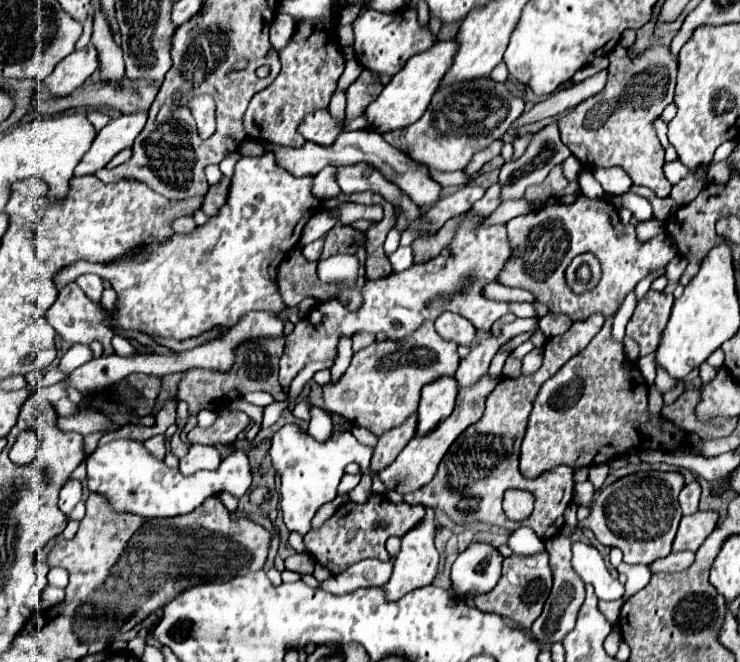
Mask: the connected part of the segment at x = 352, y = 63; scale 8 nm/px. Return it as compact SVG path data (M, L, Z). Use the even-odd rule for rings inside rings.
M356 59L346 61L345 69L340 79L337 82L336 91L347 89L361 74L363 66Z

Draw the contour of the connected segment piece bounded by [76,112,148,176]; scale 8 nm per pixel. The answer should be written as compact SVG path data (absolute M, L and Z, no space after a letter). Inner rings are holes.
M136 112L110 120L98 132L96 142L92 142L92 148L80 160L80 166L76 166L76 176L94 174L96 170L102 170L120 150L130 148L136 136L142 132L146 118L148 118L146 112Z

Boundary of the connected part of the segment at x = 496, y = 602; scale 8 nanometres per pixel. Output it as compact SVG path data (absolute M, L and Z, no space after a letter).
M546 552L530 556L530 566L526 564L524 556L512 554L512 556L504 558L504 562L502 562L502 576L500 576L500 582L496 584L496 588L484 596L477 596L474 603L482 612L500 614L504 618L514 620L522 628L530 628L532 622L542 612L542 606L550 594L550 588L552 588L552 572L548 566L548 554Z

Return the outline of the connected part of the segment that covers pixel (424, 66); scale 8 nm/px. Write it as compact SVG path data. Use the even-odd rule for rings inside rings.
M450 38L446 42L438 40L430 50L412 56L404 64L404 68L398 74L392 76L392 80L384 86L380 96L364 110L364 118L368 122L366 128L376 130L378 134L384 134L384 132L392 132L392 130L398 130L398 128L406 128L406 126L414 124L416 120L420 120L420 116L428 108L430 98L436 92L442 76L450 68L454 54L456 54L456 44Z

